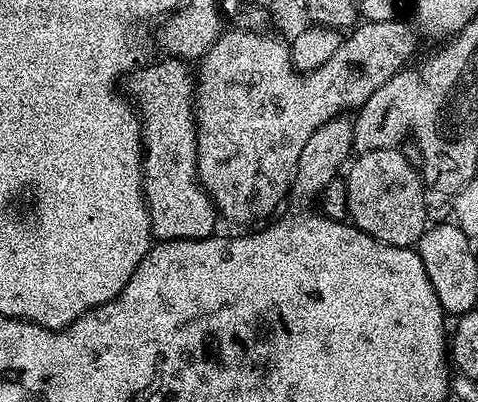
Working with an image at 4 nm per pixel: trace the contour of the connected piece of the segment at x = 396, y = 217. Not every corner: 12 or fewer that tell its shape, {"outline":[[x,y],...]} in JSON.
{"outline":[[393,147],[346,168],[347,214],[385,245],[429,226],[425,183]]}

